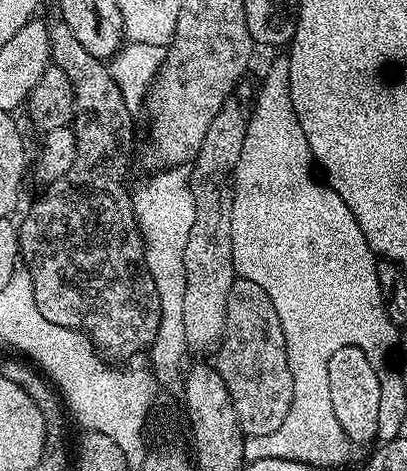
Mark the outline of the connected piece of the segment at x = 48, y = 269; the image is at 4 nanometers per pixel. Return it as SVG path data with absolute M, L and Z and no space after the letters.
M55 20L55 23L52 21L50 25L48 25L47 31L49 32L49 44L51 45L51 61L57 68L61 68L61 72L65 72L65 76L69 76L69 84L73 84L73 96L75 97L75 116L73 119L73 129L75 132L75 155L73 156L73 164L69 164L69 168L65 172L65 176L61 176L61 180L50 183L50 185L46 187L47 194L37 199L36 202L28 208L27 215L25 215L23 218L23 223L21 221L18 223L17 229L19 231L19 252L21 255L21 262L29 272L31 283L33 284L33 300L37 300L37 308L41 308L41 316L45 316L45 320L49 320L51 324L61 324L65 328L69 328L70 330L78 330L86 334L87 337L90 338L92 344L94 344L96 350L99 351L100 355L102 355L104 359L115 360L111 358L131 358L135 353L138 352L138 350L146 351L148 347L150 347L151 341L157 336L157 324L160 320L159 297L157 296L157 288L153 284L153 276L149 272L147 261L145 260L143 233L139 227L139 221L135 219L135 210L133 207L131 207L131 194L129 193L129 190L126 190L126 188L123 187L123 176L127 172L127 157L129 157L131 154L131 133L133 133L135 130L135 122L133 119L131 119L134 118L133 112L125 104L125 96L121 96L121 88L117 84L117 80L113 80L110 65L108 65L104 59L90 54L87 49L85 49L85 47L79 43L77 36L73 36L73 32L70 30L69 24L65 24L62 20Z

